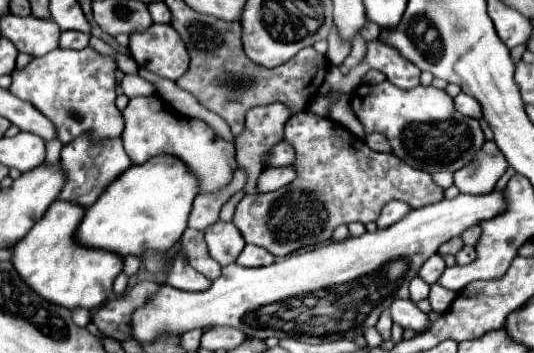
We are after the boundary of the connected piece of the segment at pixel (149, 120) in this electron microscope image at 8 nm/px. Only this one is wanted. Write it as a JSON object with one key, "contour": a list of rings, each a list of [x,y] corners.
{"contour":[[[160,95],[152,97],[134,97],[130,99],[128,107],[124,109],[124,133],[122,143],[132,159],[132,163],[142,165],[150,157],[156,157],[160,153],[174,155],[198,177],[198,191],[204,193],[216,193],[222,187],[226,187],[232,181],[234,171],[238,169],[236,163],[236,149],[230,141],[222,139],[206,121],[196,117],[184,117],[170,109]]]}

